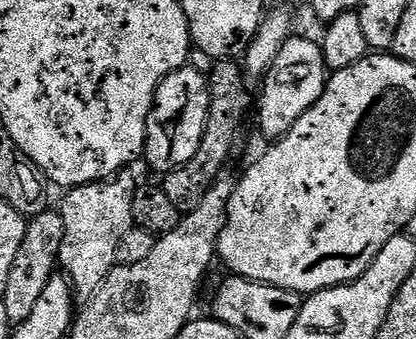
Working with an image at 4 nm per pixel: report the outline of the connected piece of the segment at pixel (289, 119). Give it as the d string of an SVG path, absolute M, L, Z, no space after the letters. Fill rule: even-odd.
M298 34L291 35L290 39L280 46L280 54L276 54L276 62L266 72L262 84L262 97L256 100L256 120L258 128L267 136L267 141L273 142L282 139L300 122L300 118L315 104L326 88L328 69L324 62L322 45L317 39L305 40Z

